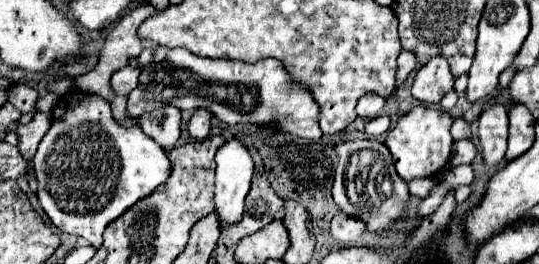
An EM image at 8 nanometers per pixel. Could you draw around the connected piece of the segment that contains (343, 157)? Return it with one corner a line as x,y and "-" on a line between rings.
351,140
337,144
337,154
339,164
335,170
335,184
333,184
333,200
337,208
365,222
365,230
371,234
385,232
385,228
391,226
391,222
397,222
399,216
403,216
411,200
409,188
397,174
389,150
385,148
383,142
377,140

